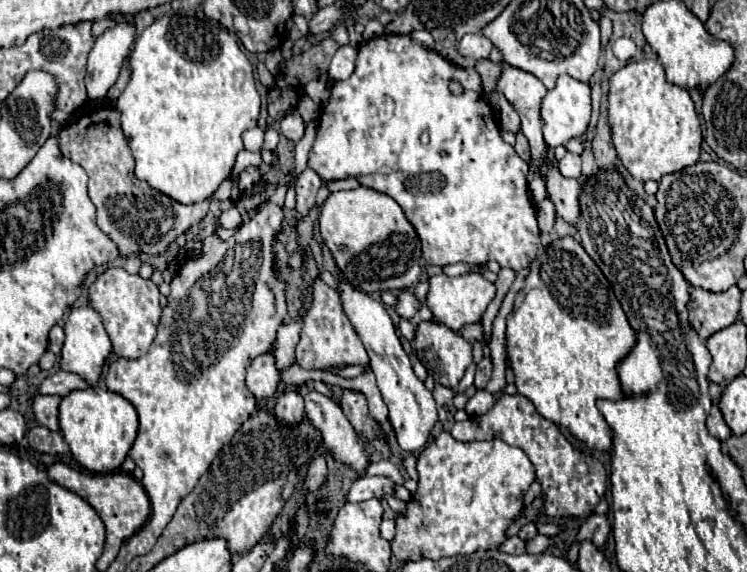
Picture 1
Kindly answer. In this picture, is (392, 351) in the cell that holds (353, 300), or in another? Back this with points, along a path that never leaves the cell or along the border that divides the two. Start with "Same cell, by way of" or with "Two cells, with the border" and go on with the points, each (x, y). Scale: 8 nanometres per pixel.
Same cell, by way of (377, 326)

